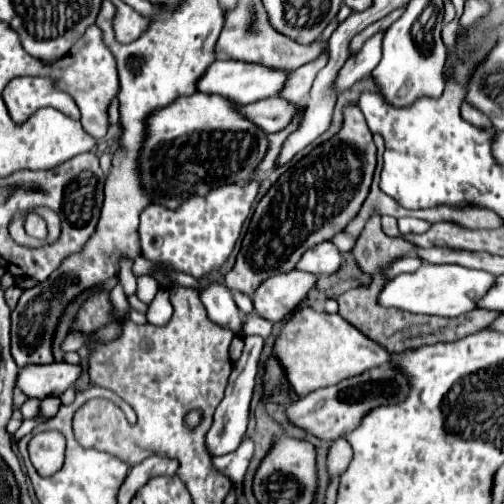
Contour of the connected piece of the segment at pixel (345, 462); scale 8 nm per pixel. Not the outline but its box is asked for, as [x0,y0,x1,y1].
[327,438,353,480]

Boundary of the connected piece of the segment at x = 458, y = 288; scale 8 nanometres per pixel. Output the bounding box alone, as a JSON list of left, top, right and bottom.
[377,264,495,316]

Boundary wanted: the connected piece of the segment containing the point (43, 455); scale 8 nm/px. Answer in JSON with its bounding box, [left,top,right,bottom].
[29,430,65,476]

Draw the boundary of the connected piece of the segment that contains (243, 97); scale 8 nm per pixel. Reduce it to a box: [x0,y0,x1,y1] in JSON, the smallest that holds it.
[197,58,287,104]

